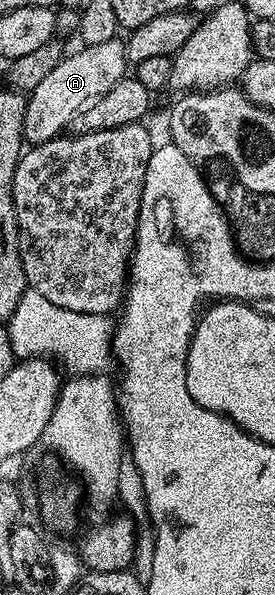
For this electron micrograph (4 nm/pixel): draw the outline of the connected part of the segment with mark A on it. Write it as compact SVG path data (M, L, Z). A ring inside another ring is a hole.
M114 38L107 42L98 44L86 44L78 47L78 52L62 55L60 62L35 86L35 90L28 93L25 101L25 135L24 139L30 145L42 144L48 140L56 140L72 125L73 119L87 106L91 106L99 98L103 98L127 74L127 57L125 54L126 41L121 38Z

